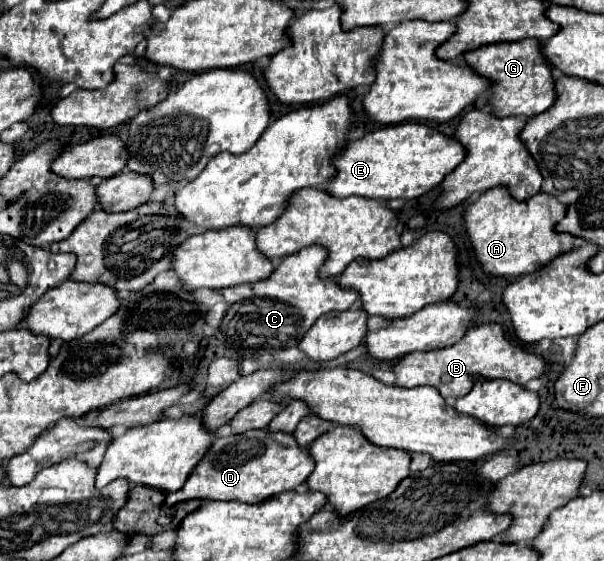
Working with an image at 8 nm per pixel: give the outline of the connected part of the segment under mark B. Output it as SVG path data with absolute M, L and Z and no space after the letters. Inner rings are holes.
M472 325L466 329L464 337L440 351L430 351L424 355L406 355L394 365L396 387L418 387L418 385L432 385L440 391L442 397L464 397L476 383L476 379L508 379L518 385L526 385L530 379L540 377L548 371L548 363L524 351L522 347L510 343L500 325Z

